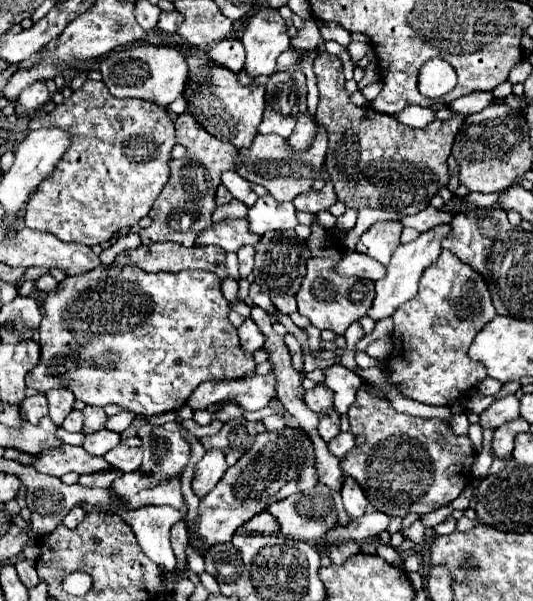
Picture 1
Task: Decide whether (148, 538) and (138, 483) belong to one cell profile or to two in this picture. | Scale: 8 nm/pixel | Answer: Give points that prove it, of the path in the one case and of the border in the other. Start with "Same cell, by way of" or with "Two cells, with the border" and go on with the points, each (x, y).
Two cells, with the border (126, 508), (129, 510), (136, 510), (140, 507), (145, 506), (169, 505), (170, 507), (175, 507), (177, 510), (183, 512), (184, 518)

